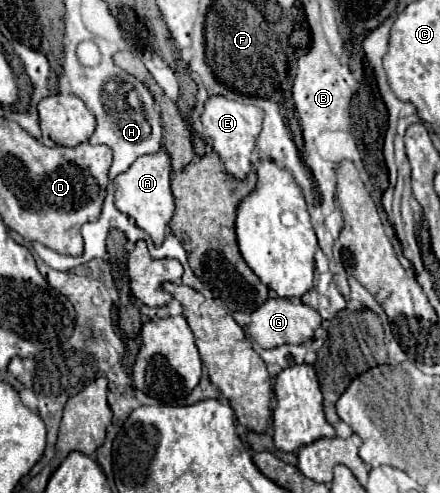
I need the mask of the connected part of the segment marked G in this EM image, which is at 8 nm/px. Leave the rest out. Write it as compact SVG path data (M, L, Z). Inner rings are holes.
M267 299L265 305L261 305L261 309L251 313L251 323L247 327L247 333L259 347L275 349L279 345L301 345L309 341L319 325L321 325L321 315L313 307L295 303L291 299Z

